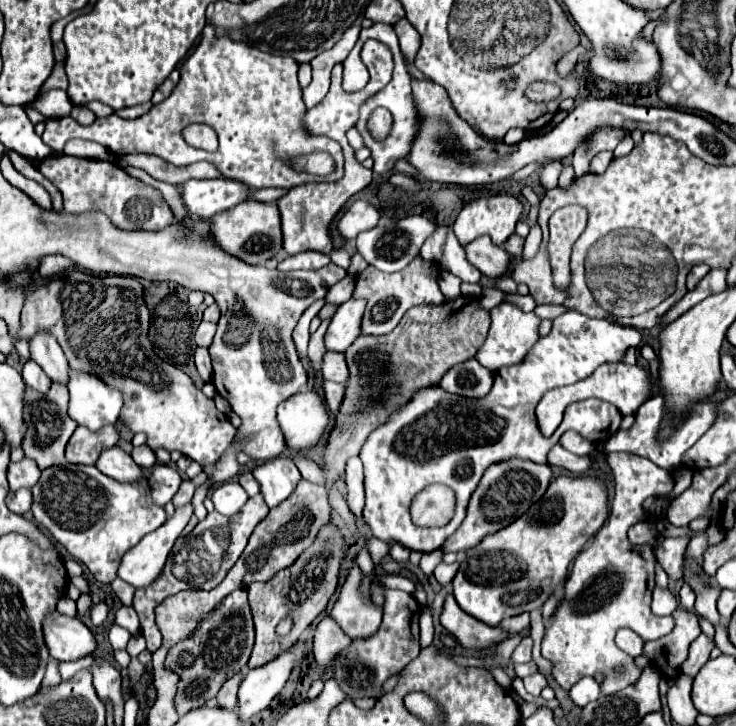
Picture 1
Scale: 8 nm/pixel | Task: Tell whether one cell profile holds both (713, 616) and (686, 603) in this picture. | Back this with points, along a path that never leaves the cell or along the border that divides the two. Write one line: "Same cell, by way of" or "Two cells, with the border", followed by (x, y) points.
Two cells, with the border (685, 582), (689, 583), (689, 586), (691, 586), (691, 588), (694, 590), (694, 593), (696, 594), (695, 610)

